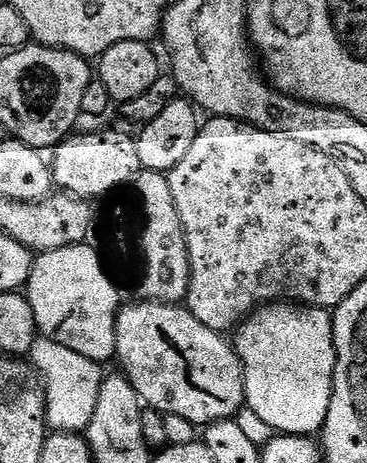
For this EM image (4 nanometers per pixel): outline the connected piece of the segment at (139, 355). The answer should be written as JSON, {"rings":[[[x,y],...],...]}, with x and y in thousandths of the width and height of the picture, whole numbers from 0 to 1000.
{"rings":[[[384,650],[371,657],[343,657],[319,678],[313,771],[322,782],[330,778],[327,803],[349,814],[387,868],[403,881],[431,883],[436,892],[520,905],[520,914],[542,922],[643,903],[646,890],[665,886],[673,875],[668,795],[646,773],[643,752],[627,739],[621,745],[605,721],[575,715],[575,706],[553,706],[553,698],[542,698],[542,689],[531,689],[531,680],[490,657],[436,650]]]}

